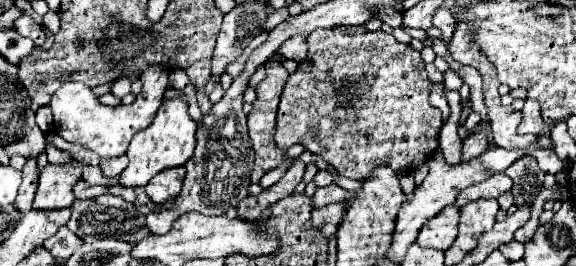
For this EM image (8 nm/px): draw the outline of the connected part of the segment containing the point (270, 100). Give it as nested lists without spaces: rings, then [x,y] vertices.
[[[270,59],[264,67],[266,67],[268,75],[266,75],[266,79],[260,83],[260,87],[256,89],[258,99],[256,99],[256,103],[254,103],[254,107],[252,107],[250,115],[248,115],[250,139],[252,139],[252,147],[254,147],[254,151],[256,151],[256,167],[254,167],[254,171],[252,171],[252,183],[260,183],[260,179],[262,179],[264,173],[268,173],[270,169],[278,167],[278,165],[280,165],[282,161],[286,161],[286,159],[296,159],[296,157],[304,151],[304,147],[300,147],[300,145],[294,145],[294,147],[282,151],[282,149],[278,149],[276,143],[274,143],[276,111],[278,111],[278,103],[280,103],[280,95],[282,95],[284,83],[286,83],[286,79],[288,79],[288,71],[284,69],[282,61],[278,61],[278,59]]]

